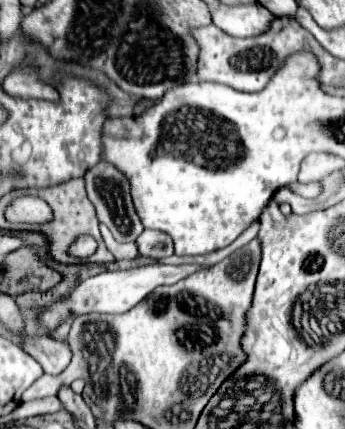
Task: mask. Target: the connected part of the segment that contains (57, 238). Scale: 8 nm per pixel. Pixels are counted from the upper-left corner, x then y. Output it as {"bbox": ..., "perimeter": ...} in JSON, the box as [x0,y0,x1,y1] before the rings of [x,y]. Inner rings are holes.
{"bbox":[28,178,116,264],"perimeter":[[[74,178],[74,180],[62,182],[62,184],[56,184],[56,186],[48,186],[48,188],[32,188],[32,190],[28,190],[28,194],[34,194],[34,196],[44,198],[44,200],[50,204],[50,208],[54,210],[54,220],[52,220],[48,226],[42,226],[42,230],[40,230],[40,234],[44,234],[44,238],[46,238],[46,242],[48,242],[48,254],[52,256],[54,262],[58,262],[58,264],[68,264],[70,256],[66,256],[66,250],[68,250],[68,246],[70,246],[70,242],[72,242],[72,230],[88,230],[88,232],[98,240],[98,250],[96,250],[96,254],[90,256],[90,258],[86,258],[86,260],[82,260],[84,264],[86,264],[86,262],[88,262],[88,264],[92,264],[92,262],[96,262],[96,264],[116,262],[116,258],[108,252],[108,248],[104,246],[104,240],[102,240],[100,232],[98,232],[98,218],[96,218],[96,214],[94,214],[92,202],[90,202],[88,196],[86,196],[84,178]]]}

